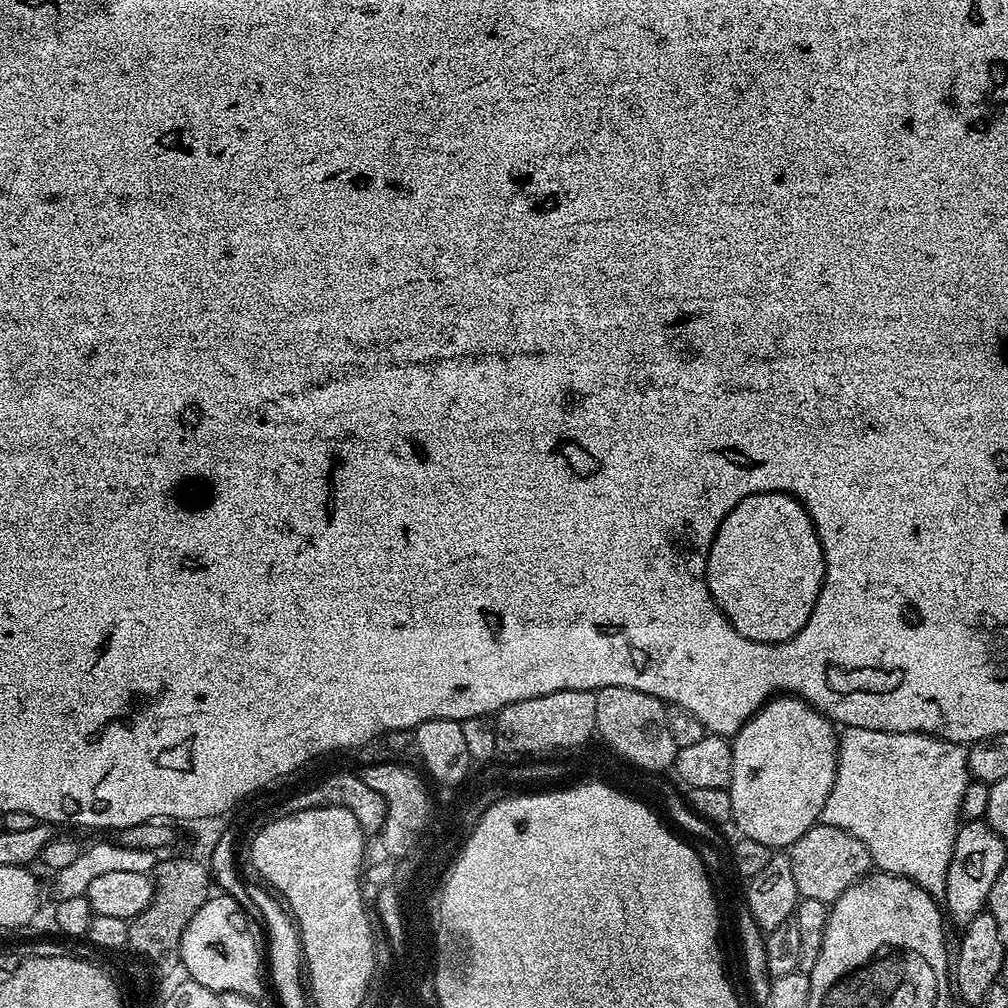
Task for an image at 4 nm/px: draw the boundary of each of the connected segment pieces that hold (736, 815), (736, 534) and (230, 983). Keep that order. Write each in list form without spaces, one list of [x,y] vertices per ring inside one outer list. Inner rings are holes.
[[[781,694],[759,708],[730,743],[734,758],[734,774],[727,788],[733,807],[731,823],[740,836],[754,838],[773,850],[787,849],[818,824],[826,798],[830,798],[840,749],[837,725],[800,697]]]
[[[784,492],[748,495],[725,513],[708,551],[708,589],[722,614],[742,634],[763,644],[777,644],[794,638],[810,622],[814,602],[824,581],[824,551],[812,519],[800,501]]]
[[[212,894],[208,897],[205,904],[198,909],[197,913],[194,914],[192,919],[190,919],[189,924],[185,928],[185,932],[181,936],[181,948],[180,948],[180,961],[179,963],[182,965],[182,968],[185,968],[187,975],[194,982],[198,982],[202,986],[206,986],[211,992],[215,992],[217,994],[222,992],[233,992],[234,994],[242,994],[243,996],[254,996],[257,998],[263,997],[264,986],[266,990],[266,984],[263,980],[260,981],[260,972],[262,976],[262,948],[256,945],[256,936],[252,933],[253,925],[246,918],[246,914],[241,910],[238,906],[238,902],[234,902],[234,898],[230,898],[229,896],[225,896],[223,894]]]

